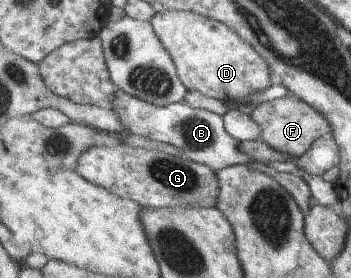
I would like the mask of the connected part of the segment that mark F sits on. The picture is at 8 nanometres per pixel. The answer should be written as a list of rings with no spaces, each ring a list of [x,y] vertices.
[[[287,94],[285,97],[262,104],[253,114],[263,129],[261,140],[271,145],[274,149],[287,153],[290,157],[303,156],[312,144],[321,137],[333,135],[333,127],[329,119],[320,113],[308,102],[302,101],[295,94]]]

